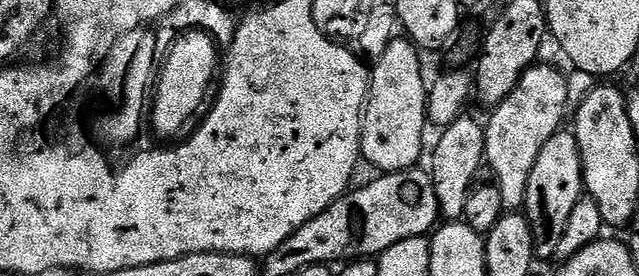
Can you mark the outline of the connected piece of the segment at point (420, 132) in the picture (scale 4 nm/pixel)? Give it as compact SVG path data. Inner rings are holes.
M406 38L392 39L373 67L365 115L361 121L361 157L381 173L415 169L422 156L424 128L428 126L428 84L424 82L421 55Z

